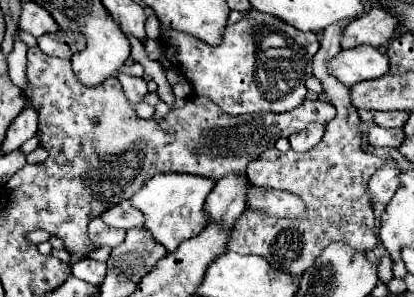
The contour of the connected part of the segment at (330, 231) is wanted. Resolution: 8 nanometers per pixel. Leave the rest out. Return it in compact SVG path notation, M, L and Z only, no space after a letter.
M353 19L335 23L321 33L321 47L313 59L313 75L323 83L325 97L337 107L337 115L331 119L331 123L327 123L323 139L305 153L297 153L293 149L281 153L271 147L247 165L247 177L255 187L295 193L303 199L307 215L299 221L271 219L271 215L263 215L263 211L251 211L251 207L247 207L235 221L229 241L229 251L261 255L273 267L289 271L293 277L303 275L315 263L321 251L333 241L345 241L357 251L371 251L377 245L373 203L371 195L367 195L367 183L371 175L385 163L385 159L361 151L359 115L351 107L349 87L343 87L343 83L327 73L329 59L341 51L343 27L347 27L349 21Z

